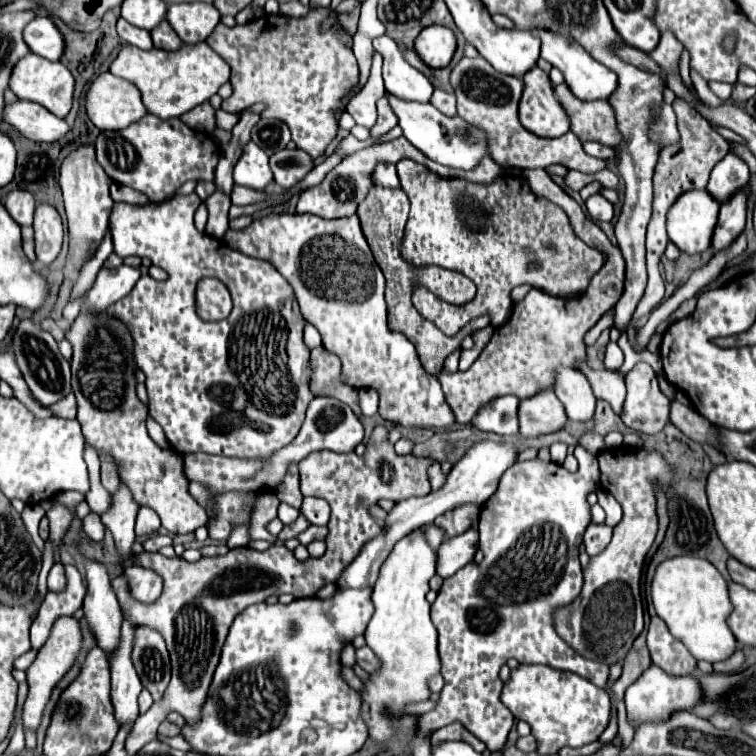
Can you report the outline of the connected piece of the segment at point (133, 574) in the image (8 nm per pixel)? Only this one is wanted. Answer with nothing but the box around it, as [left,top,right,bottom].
[123,566,163,602]

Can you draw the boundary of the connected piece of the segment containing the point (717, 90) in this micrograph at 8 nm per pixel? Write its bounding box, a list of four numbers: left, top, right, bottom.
[709,82,733,100]

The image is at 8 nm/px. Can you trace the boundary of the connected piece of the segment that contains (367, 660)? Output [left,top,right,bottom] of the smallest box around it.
[355,646,379,672]

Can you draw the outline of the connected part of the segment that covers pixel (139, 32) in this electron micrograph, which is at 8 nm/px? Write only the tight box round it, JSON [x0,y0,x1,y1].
[117,18,153,48]

